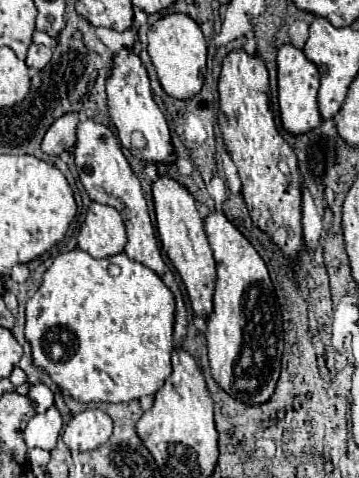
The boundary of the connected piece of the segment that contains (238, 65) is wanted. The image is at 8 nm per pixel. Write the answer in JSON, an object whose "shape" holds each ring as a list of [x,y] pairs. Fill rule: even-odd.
{"shape":[[[243,49],[227,53],[219,77],[219,129],[225,147],[237,165],[243,197],[251,219],[261,231],[281,247],[285,257],[297,257],[303,245],[301,229],[301,175],[295,151],[279,135],[273,111],[269,107],[269,73],[259,55],[249,55]],[[283,157],[289,165],[289,175],[281,173],[277,163]]]}

